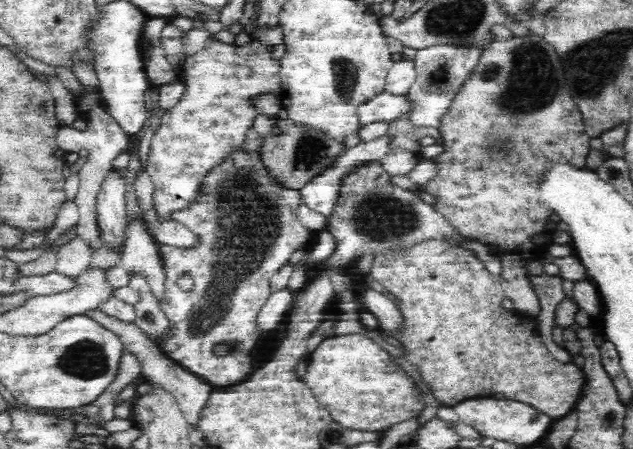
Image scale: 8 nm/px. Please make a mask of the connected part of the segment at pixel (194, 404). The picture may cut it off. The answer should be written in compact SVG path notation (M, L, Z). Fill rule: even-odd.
M99 309L88 313L88 316L105 325L106 328L113 331L120 338L124 351L130 351L138 354L142 358L143 380L160 385L163 389L169 390L174 395L176 402L179 404L181 411L186 418L190 429L198 430L200 428L200 416L206 405L210 404L210 399L218 387L211 385L204 378L191 373L190 370L184 369L177 364L177 361L170 359L164 351L154 342L150 341L133 323L122 323L115 319L102 315Z

